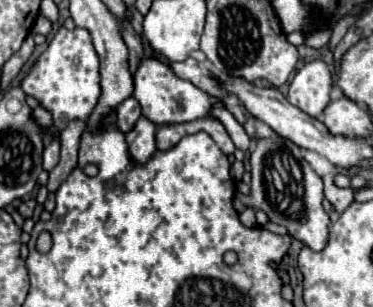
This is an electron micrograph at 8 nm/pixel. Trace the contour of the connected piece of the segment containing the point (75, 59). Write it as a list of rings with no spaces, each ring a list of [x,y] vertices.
[[[60,27],[58,33],[54,35],[54,39],[50,41],[48,49],[36,57],[30,73],[24,77],[22,85],[26,95],[32,95],[36,97],[48,111],[52,111],[54,115],[54,127],[52,131],[58,135],[60,133],[60,127],[66,127],[68,121],[72,119],[88,119],[88,115],[92,113],[92,109],[96,107],[98,103],[98,97],[100,97],[100,71],[98,71],[98,55],[96,55],[96,49],[92,45],[92,37],[88,37],[88,31],[86,29],[72,29],[68,31],[66,27]]]

